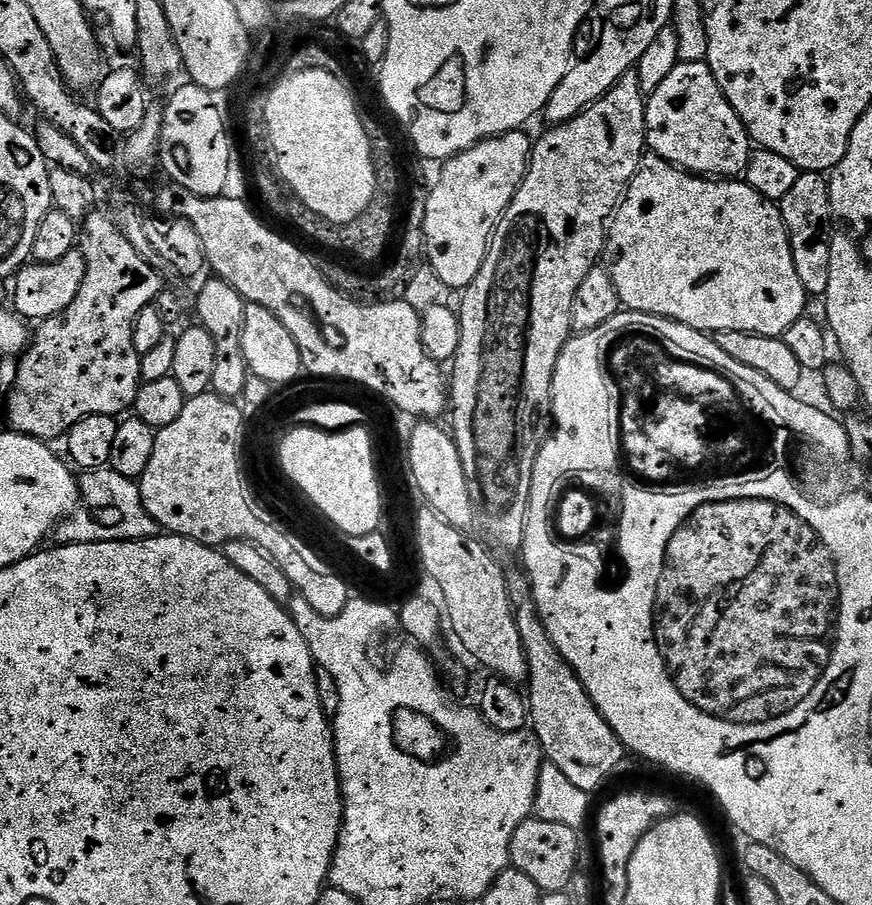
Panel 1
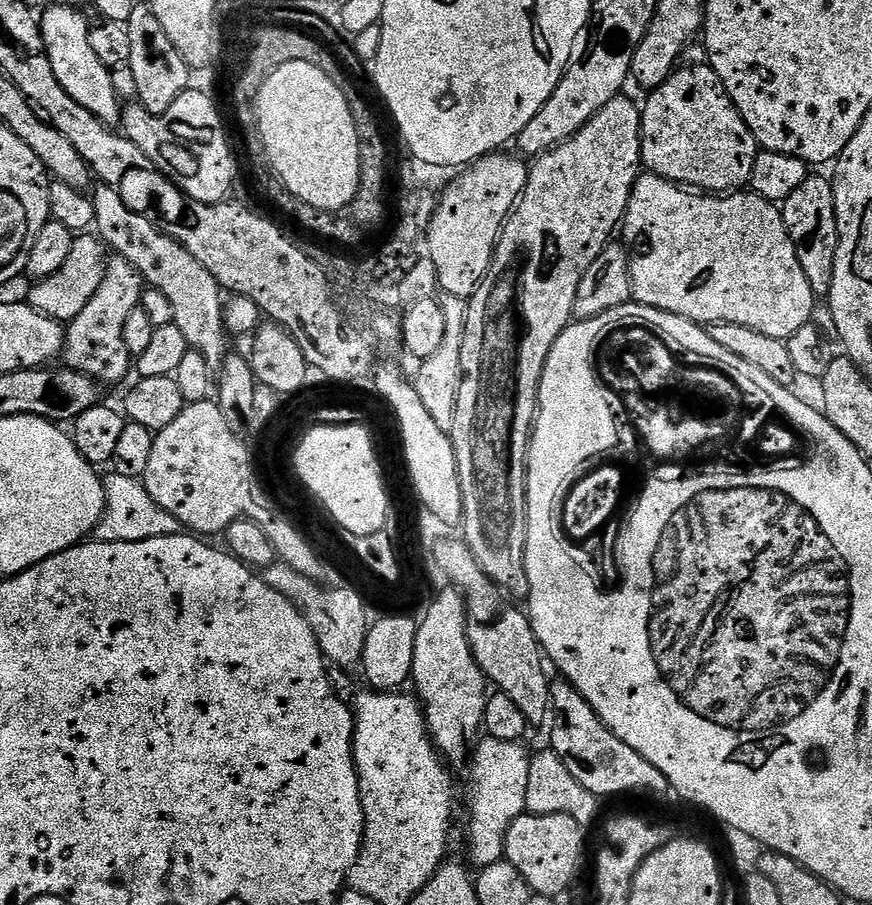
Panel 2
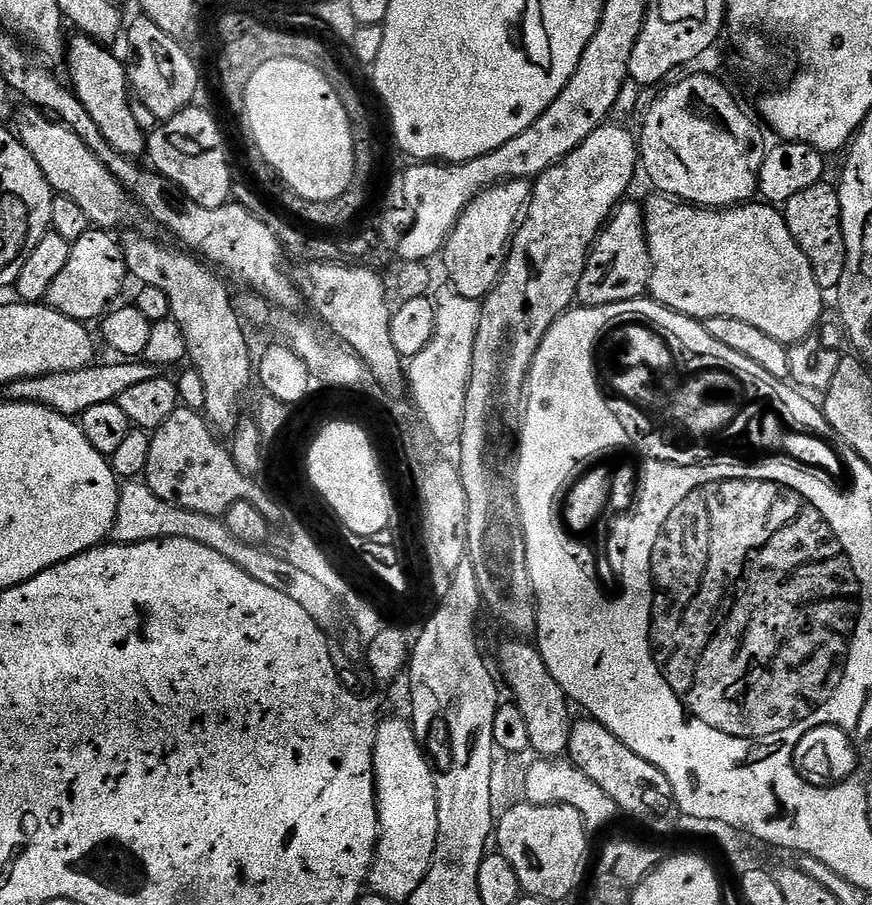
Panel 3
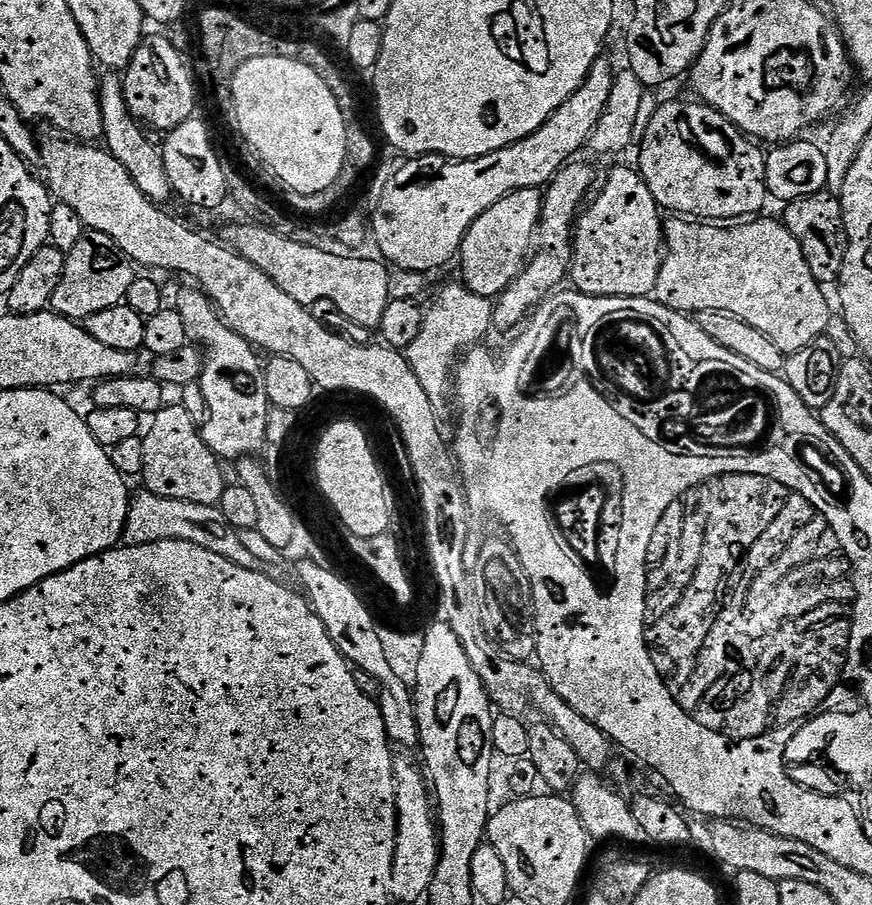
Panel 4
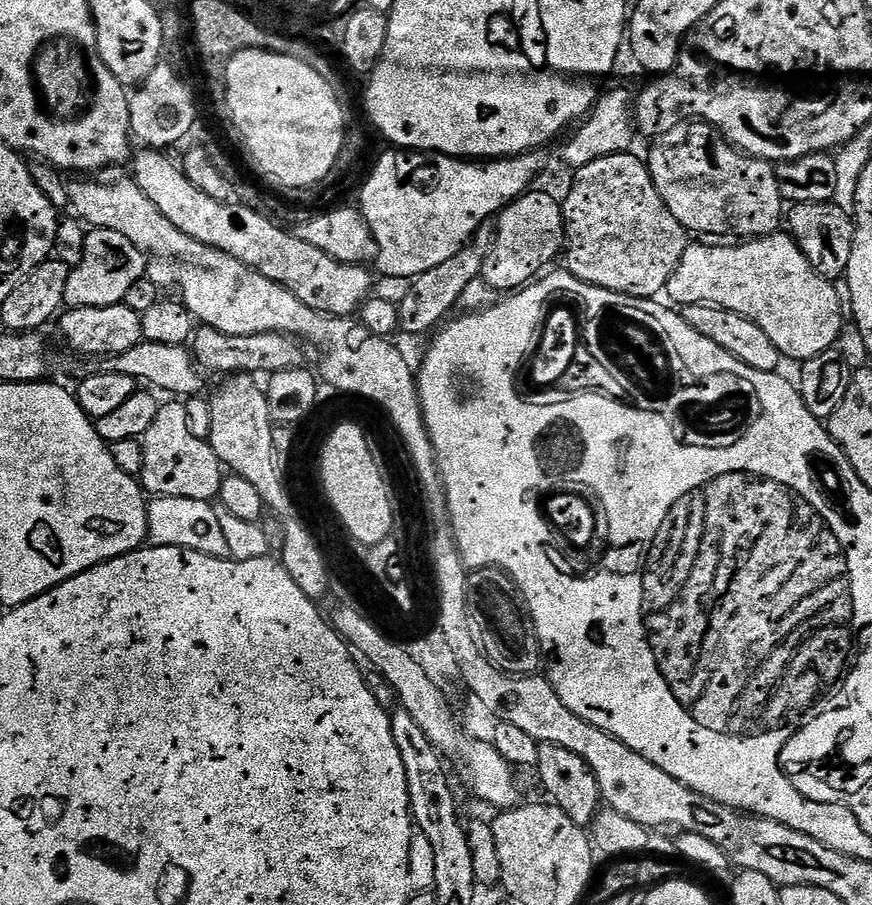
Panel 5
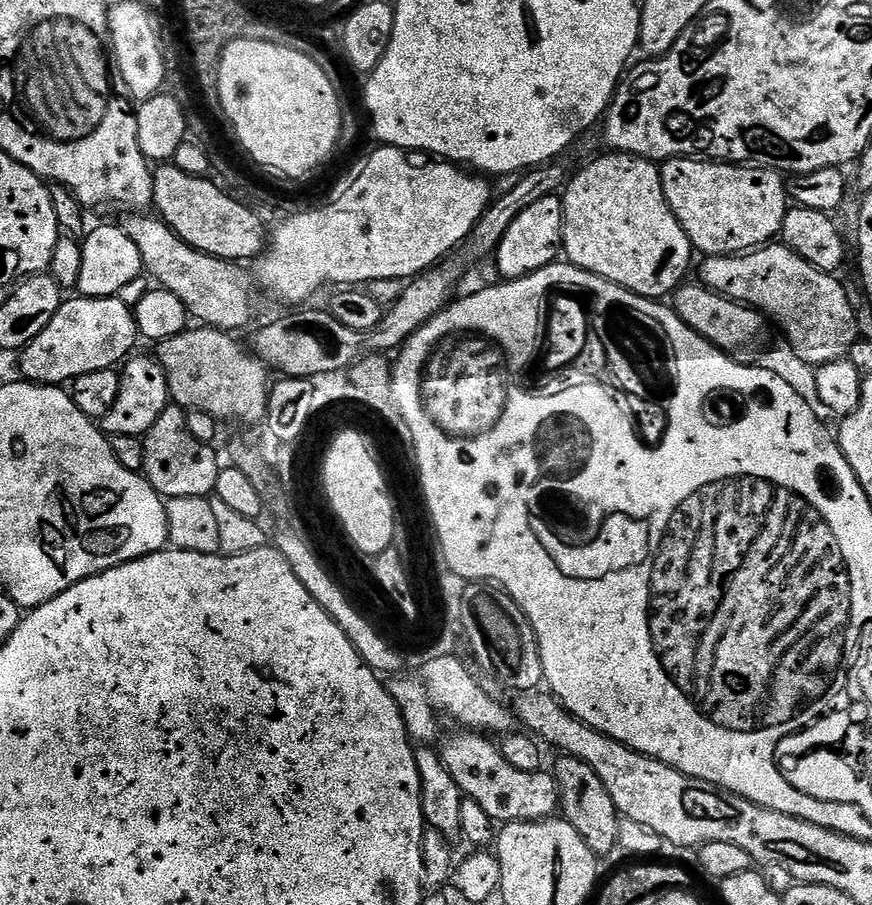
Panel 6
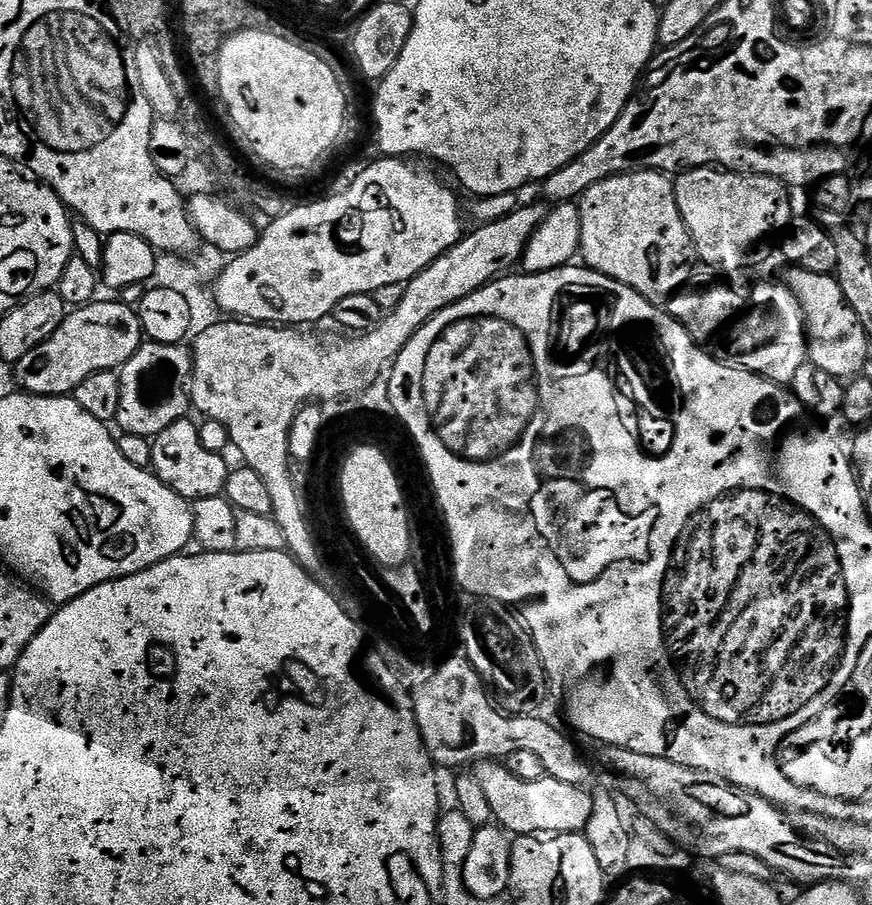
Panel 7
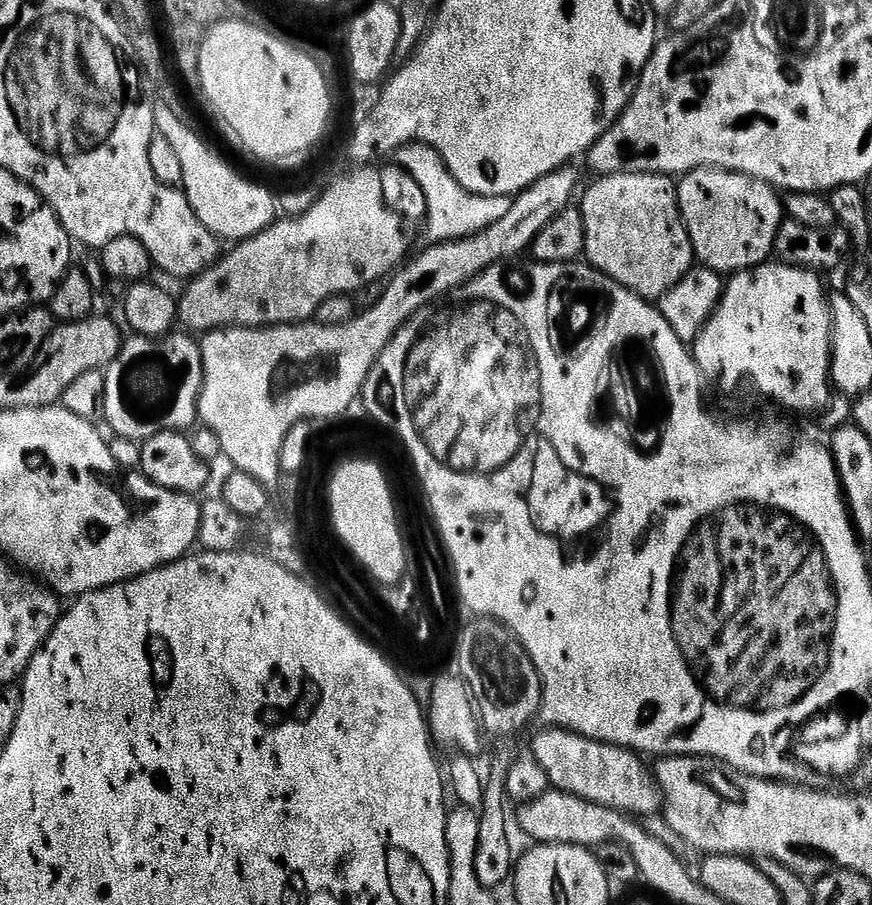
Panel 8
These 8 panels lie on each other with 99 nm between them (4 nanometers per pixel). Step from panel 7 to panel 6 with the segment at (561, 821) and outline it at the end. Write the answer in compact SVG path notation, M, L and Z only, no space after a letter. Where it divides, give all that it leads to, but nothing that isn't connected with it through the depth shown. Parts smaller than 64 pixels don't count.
M464 730L459 734L461 736L452 736L444 744L444 766L463 795L478 802L493 822L517 824L527 820L546 820L557 815L560 794L556 790L556 777L551 771L518 770L502 758L499 747L491 744L487 735L476 730Z

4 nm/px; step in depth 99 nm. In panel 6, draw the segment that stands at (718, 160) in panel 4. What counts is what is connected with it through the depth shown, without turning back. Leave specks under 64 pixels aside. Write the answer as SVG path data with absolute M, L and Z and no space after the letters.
M677 158L663 161L660 177L666 202L670 202L670 210L686 230L692 247L697 253L704 252L705 257L747 254L775 241L780 236L784 215L790 207L786 180L781 173L759 166L741 166L731 162L711 164L708 160L692 159Z

